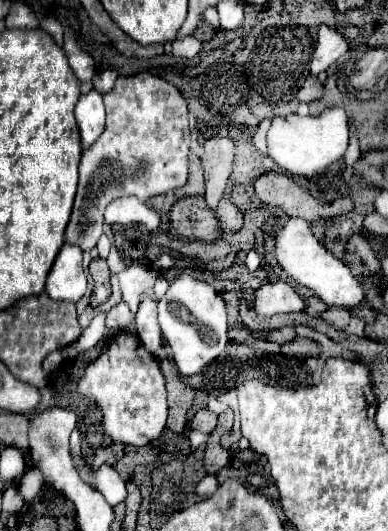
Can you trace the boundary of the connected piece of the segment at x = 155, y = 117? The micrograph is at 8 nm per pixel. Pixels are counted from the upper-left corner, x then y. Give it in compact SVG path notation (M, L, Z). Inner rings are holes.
M149 72L119 76L115 88L103 94L103 100L107 110L105 132L83 152L79 188L65 230L65 244L75 244L83 252L89 252L103 234L103 212L111 200L137 196L141 202L147 202L187 182L187 102L175 86Z

